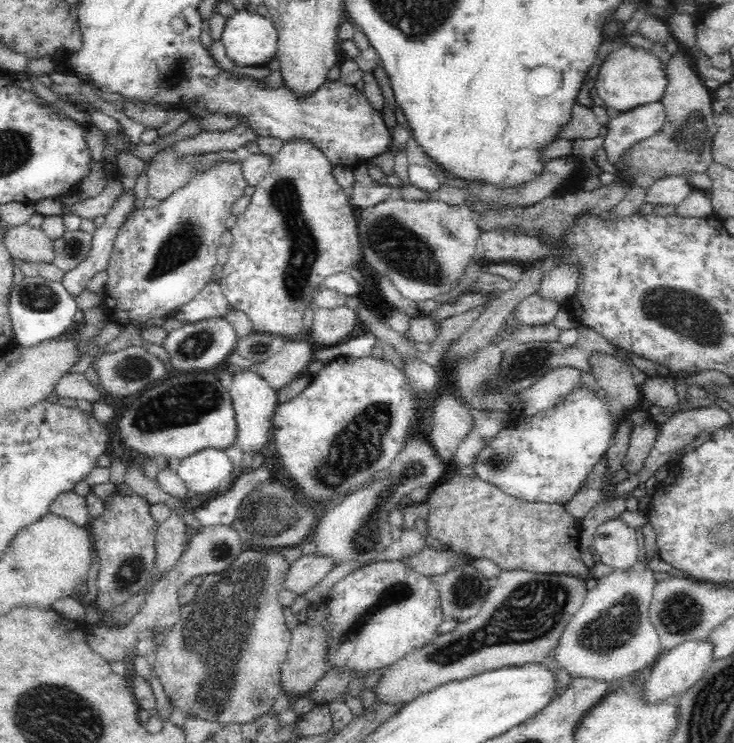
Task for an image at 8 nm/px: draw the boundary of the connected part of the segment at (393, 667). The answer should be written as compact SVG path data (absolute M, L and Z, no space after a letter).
M525 567L502 570L492 580L490 592L476 616L458 623L448 634L436 634L434 639L428 639L422 646L412 646L400 659L383 668L377 683L377 696L385 700L405 700L407 703L450 679L468 678L502 667L540 665L554 676L554 661L547 658L547 650L558 643L561 632L566 629L566 623L582 606L590 590L589 580L590 575L586 571L532 571Z

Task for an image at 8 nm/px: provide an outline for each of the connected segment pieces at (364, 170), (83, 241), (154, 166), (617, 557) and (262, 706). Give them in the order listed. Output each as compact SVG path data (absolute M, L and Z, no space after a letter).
M368 161L356 162L352 167L355 173L355 185L350 199L356 209L366 209L367 206L373 206L394 196L394 187L390 184L380 184L372 180L368 173Z
M66 230L60 238L52 241L52 261L58 268L68 272L76 268L90 250L91 235L84 230Z
M158 152L147 171L148 196L158 200L167 198L183 184L191 170L195 170L199 164L212 162L215 154L220 153L184 156L182 160L174 160L170 152Z
M620 517L604 518L594 528L593 546L602 563L620 570L637 558L636 539L635 528Z
M246 545L224 570L203 575L202 582L195 586L194 596L192 596L190 602L183 605L182 616L179 621L154 655L154 671L159 676L164 691L167 697L171 698L171 703L175 708L183 713L192 712L212 721L226 722L227 719L237 719L238 722L248 722L248 720L258 718L258 714L264 714L270 706L274 706L276 696L283 688L281 686L282 666L286 661L288 646L291 642L291 631L288 630L284 621L284 614L282 613L284 605L280 599L281 590L285 588L290 569L292 569L292 564L290 565L288 558L282 554L281 547Z

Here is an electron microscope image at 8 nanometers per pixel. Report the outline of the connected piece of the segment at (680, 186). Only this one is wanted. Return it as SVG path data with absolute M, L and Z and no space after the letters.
M684 174L666 175L655 180L648 192L648 202L677 205L690 194L693 186Z

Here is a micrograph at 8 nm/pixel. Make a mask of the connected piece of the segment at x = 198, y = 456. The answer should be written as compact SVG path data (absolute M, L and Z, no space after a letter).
M204 446L200 448L200 450L186 454L184 458L178 459L177 457L173 457L170 462L171 466L173 466L173 468L178 471L178 474L187 482L189 489L198 495L214 491L219 484L222 484L222 482L232 474L232 470L236 470L234 462L232 462L230 456L226 454L224 447L216 446Z

